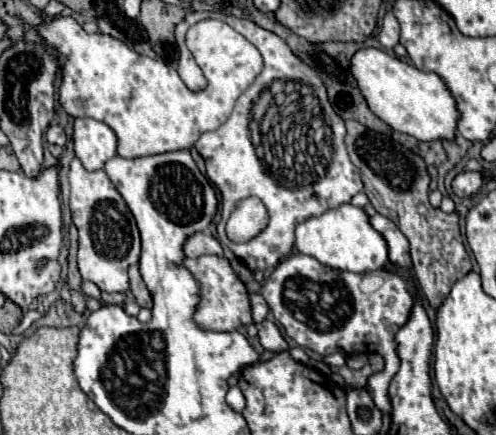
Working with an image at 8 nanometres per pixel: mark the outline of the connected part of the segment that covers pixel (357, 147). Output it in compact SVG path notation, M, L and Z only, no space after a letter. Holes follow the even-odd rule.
M347 121L347 151L353 165L359 169L365 193L377 213L389 217L409 239L413 269L419 281L421 291L425 293L431 307L439 307L449 295L455 281L463 279L471 271L471 261L461 241L459 215L443 213L429 205L429 173L425 161L415 155L411 149L403 151L395 147L391 137L387 139L381 133L369 131L359 121ZM419 205L427 207L427 215L421 215ZM431 217L431 223L429 223Z

